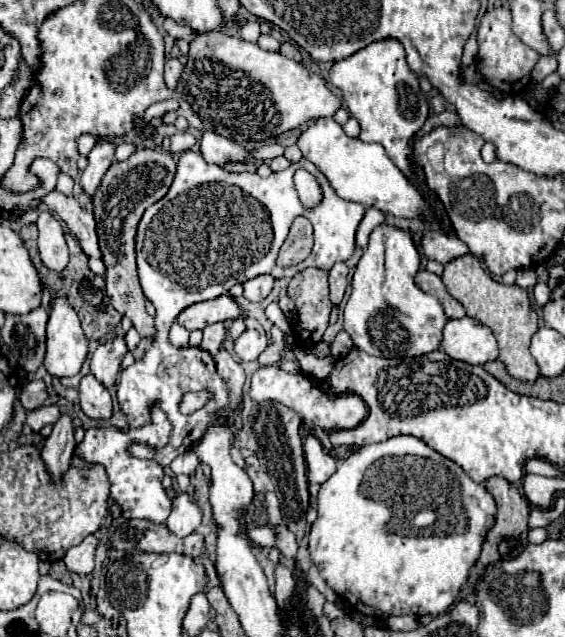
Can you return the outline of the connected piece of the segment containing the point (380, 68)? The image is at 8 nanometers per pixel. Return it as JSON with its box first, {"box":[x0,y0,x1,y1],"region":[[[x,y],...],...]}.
{"box":[329,38,429,178],"region":[[[395,38],[371,42],[371,46],[357,50],[355,54],[351,54],[351,58],[333,62],[329,70],[329,80],[335,88],[341,90],[349,112],[359,120],[359,138],[363,142],[381,144],[387,156],[401,168],[401,172],[407,178],[413,178],[411,140],[429,116],[429,106],[425,94],[421,94],[417,74],[409,68],[405,60],[403,44]]]}

